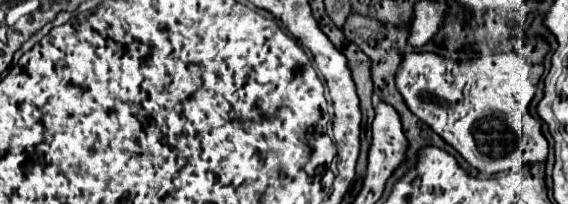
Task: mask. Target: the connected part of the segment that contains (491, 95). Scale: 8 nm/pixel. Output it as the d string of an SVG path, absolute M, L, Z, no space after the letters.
M403 53L397 71L397 89L401 91L413 115L425 121L443 141L447 141L471 167L483 175L495 175L523 165L545 163L549 147L541 133L541 123L531 117L529 103L535 95L535 81L523 57L513 53L477 57L477 61L457 63L433 53Z

